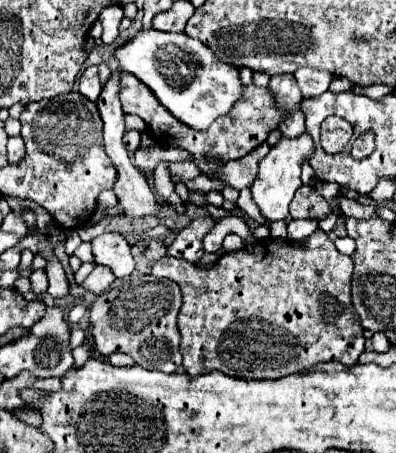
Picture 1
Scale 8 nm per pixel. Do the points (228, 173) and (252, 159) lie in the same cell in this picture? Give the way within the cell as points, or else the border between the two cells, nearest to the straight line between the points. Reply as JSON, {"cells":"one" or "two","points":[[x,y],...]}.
{"cells":"one","points":[[240,168]]}

